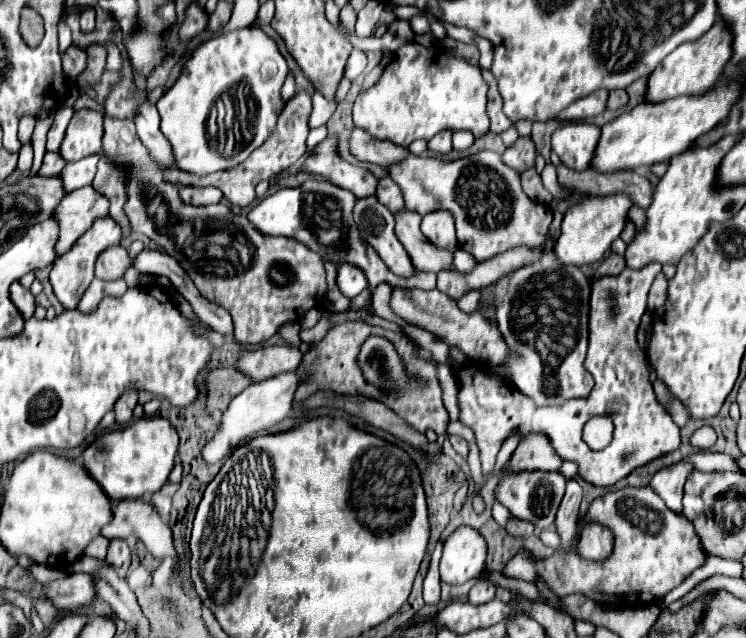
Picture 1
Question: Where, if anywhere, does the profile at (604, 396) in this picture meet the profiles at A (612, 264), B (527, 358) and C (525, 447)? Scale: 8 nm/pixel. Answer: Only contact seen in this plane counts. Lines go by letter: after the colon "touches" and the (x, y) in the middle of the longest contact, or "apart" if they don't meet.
A: touches (610, 274)
B: touches (583, 365)
C: touches (550, 441)

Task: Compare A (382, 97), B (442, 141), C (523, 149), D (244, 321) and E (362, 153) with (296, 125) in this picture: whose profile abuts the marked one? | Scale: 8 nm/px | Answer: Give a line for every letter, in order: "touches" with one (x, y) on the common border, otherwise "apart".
A: apart
B: apart
C: apart
D: touches (167, 179)
E: apart

